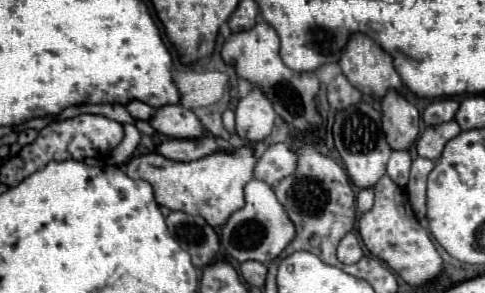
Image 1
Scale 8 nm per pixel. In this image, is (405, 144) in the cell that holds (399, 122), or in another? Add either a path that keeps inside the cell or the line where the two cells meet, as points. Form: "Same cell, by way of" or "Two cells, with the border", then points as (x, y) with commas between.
Same cell, by way of (409, 133)

